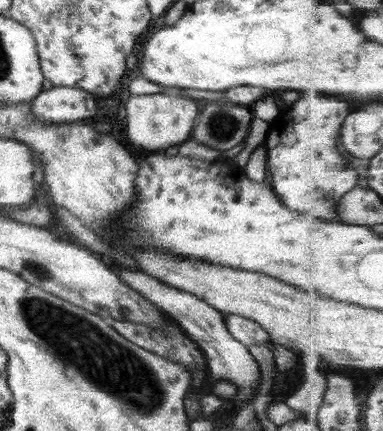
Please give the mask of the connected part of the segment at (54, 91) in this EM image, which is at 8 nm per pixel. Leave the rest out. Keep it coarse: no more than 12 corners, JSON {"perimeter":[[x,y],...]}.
{"perimeter":[[81,88],[42,90],[36,121],[82,122],[96,114],[96,95]]}

